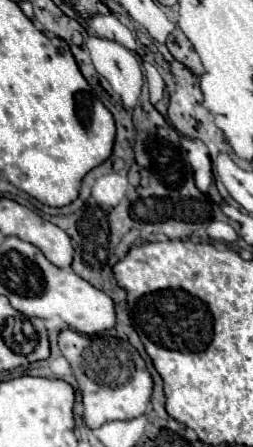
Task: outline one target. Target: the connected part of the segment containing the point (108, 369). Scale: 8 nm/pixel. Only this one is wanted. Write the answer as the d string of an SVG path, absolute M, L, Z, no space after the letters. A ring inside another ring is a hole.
M65 329L59 333L59 349L71 363L79 389L83 393L83 417L87 427L97 429L107 421L133 419L147 411L153 379L145 367L143 357L131 343L117 337L89 337L73 329Z

